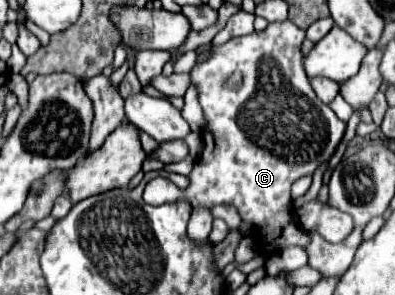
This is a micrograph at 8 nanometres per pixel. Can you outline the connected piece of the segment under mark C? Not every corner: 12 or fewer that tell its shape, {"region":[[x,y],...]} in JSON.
{"region":[[292,21],[210,47],[186,191],[230,203],[268,253],[306,247],[290,187],[346,123],[318,99]]}

